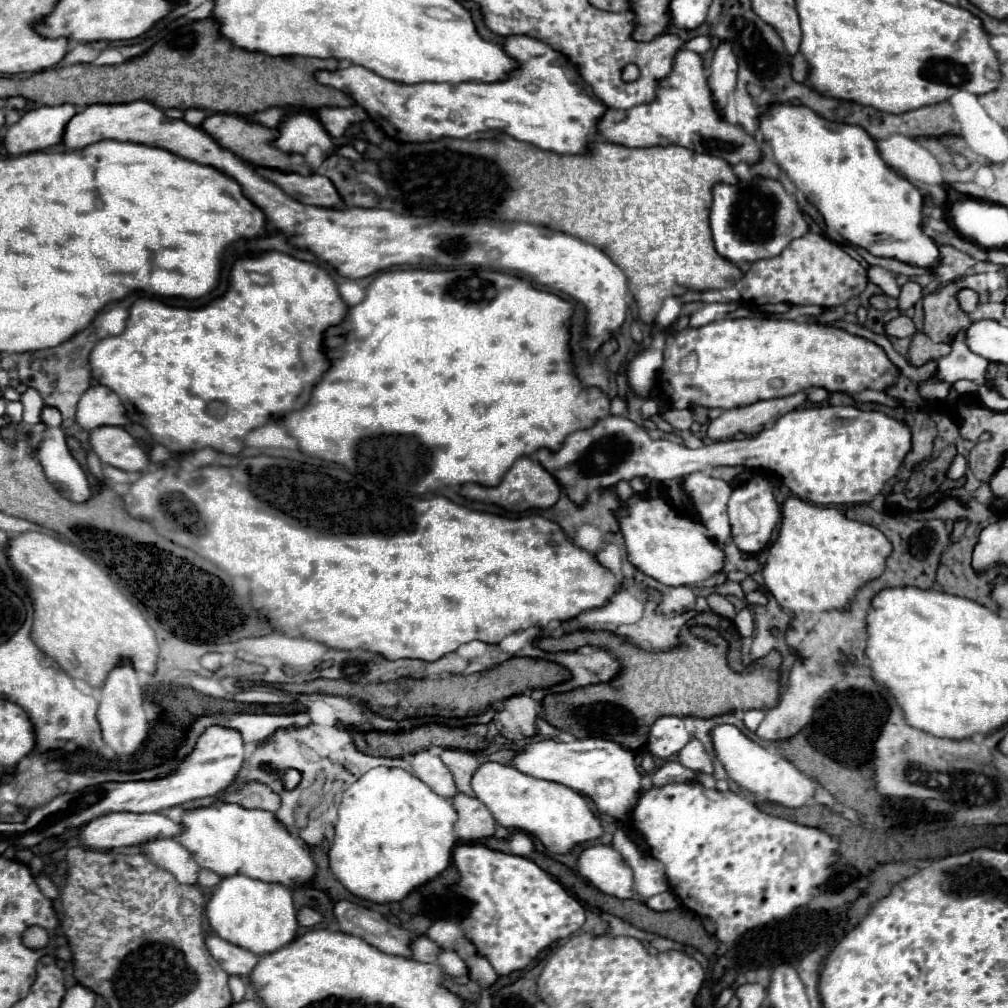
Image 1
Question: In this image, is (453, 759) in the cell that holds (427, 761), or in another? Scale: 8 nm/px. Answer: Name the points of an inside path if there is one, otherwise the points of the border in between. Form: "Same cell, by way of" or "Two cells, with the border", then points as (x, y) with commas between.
Two cells, with the border (440, 755), (443, 764), (447, 766), (447, 768), (450, 770), (450, 773), (453, 775), (454, 785), (457, 785), (457, 790), (459, 790), (459, 792)

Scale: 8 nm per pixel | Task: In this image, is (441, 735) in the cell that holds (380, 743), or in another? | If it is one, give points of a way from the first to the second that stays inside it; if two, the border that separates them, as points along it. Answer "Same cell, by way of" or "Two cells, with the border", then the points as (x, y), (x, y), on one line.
Same cell, by way of (410, 740)

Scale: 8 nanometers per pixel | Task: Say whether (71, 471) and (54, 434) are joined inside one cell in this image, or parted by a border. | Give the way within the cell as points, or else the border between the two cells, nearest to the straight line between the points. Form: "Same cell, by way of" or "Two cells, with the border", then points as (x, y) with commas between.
Same cell, by way of (59, 443)

